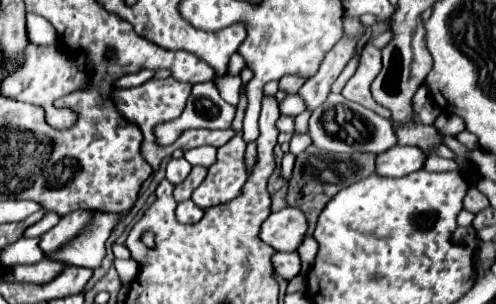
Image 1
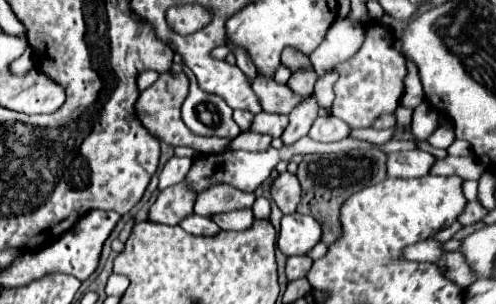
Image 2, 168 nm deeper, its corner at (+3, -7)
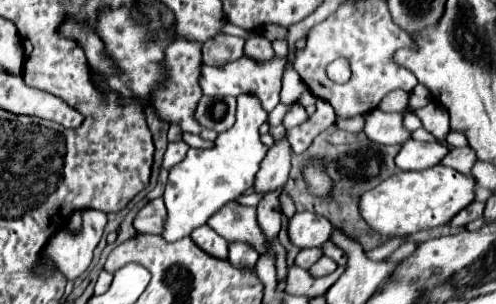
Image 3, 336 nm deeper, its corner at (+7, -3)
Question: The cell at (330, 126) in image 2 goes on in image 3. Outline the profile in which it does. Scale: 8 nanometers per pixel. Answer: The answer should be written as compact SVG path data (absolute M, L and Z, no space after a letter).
M297 101L297 103L293 103L293 105L289 107L289 111L285 113L285 117L283 117L283 127L285 127L285 129L297 127L297 125L301 125L305 119L307 119L307 111L303 105Z

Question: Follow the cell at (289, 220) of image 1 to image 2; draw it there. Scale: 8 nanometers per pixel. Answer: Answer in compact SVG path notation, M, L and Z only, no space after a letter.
M301 213L283 215L277 247L283 255L305 255L321 239L321 225Z

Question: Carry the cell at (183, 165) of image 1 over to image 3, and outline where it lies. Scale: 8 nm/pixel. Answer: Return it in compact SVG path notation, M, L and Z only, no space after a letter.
M183 141L169 143L167 153L165 153L165 159L163 159L163 167L165 167L165 169L169 169L169 167L177 165L177 163L179 163L179 161L185 157L187 149L189 149L189 145L187 145L187 143L183 143Z

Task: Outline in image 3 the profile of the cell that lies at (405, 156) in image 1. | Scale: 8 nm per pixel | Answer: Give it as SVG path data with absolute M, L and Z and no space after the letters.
M405 141L395 163L403 171L417 171L417 169L429 169L441 163L441 159L449 153L449 147L433 141L433 143L423 143L423 141Z

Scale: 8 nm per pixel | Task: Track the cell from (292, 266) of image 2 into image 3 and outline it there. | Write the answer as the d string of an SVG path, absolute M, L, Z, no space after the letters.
M301 249L295 263L303 269L309 269L315 261L319 261L323 257L323 251L321 249Z

